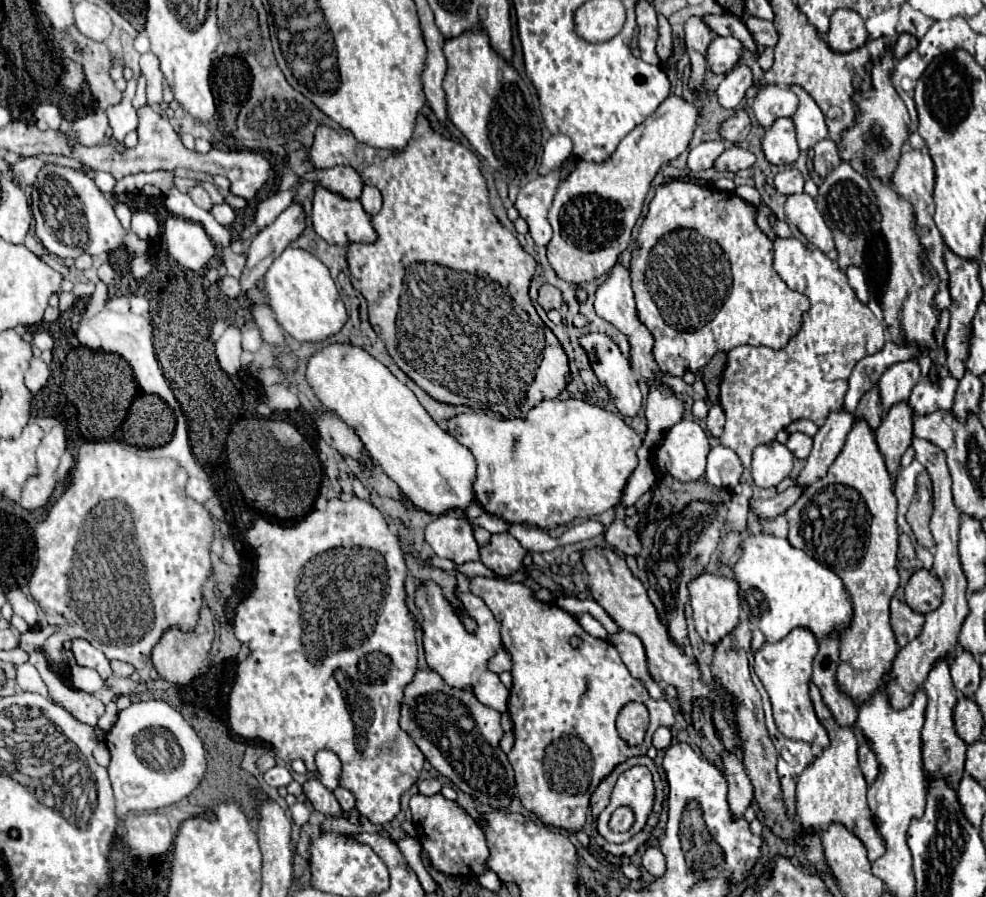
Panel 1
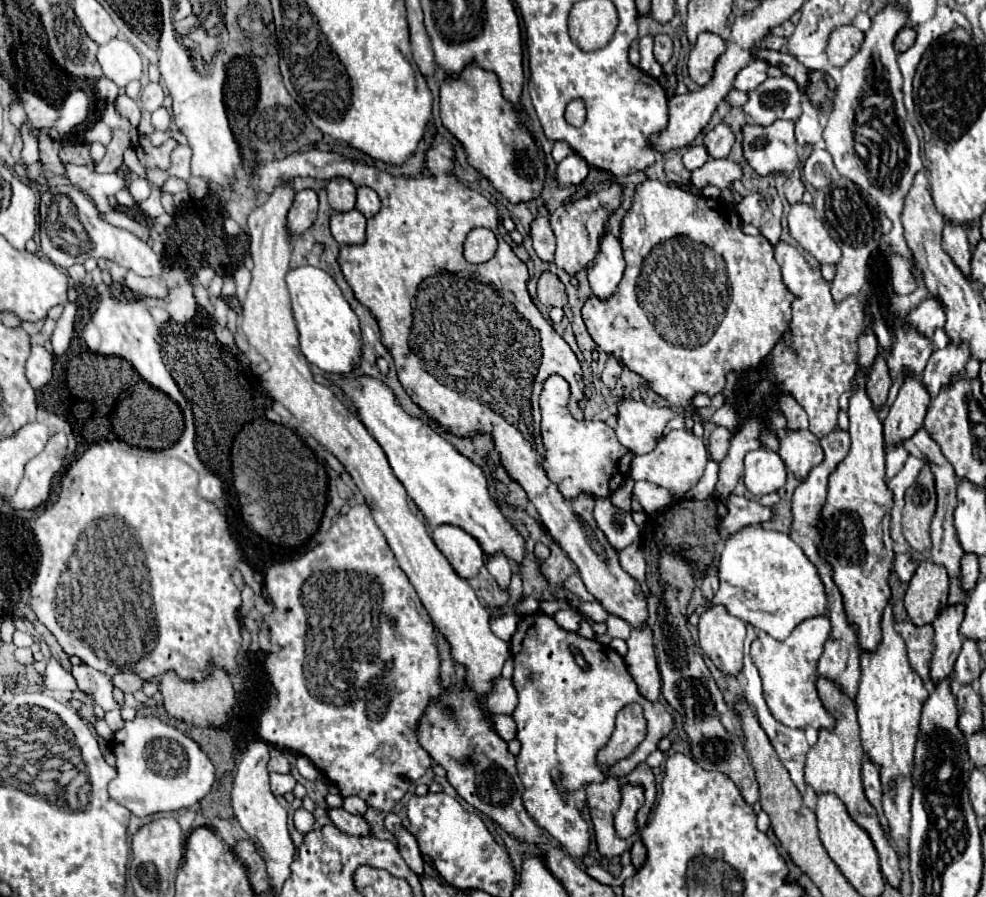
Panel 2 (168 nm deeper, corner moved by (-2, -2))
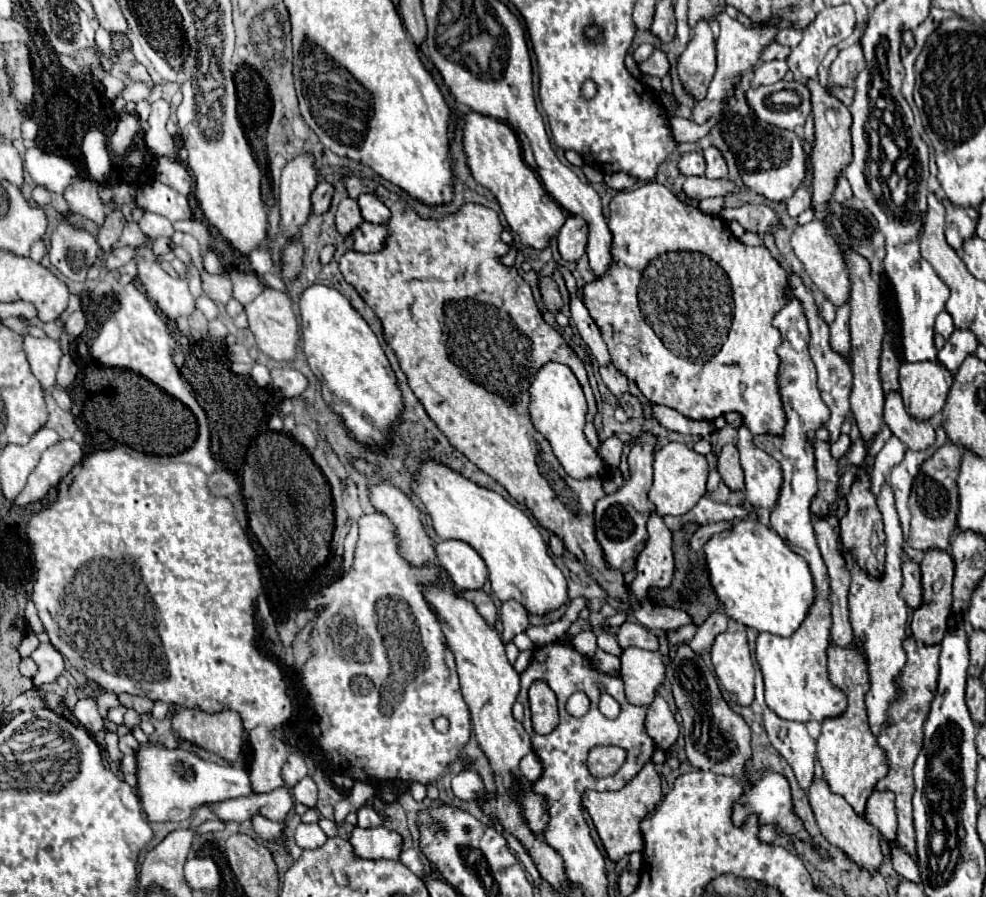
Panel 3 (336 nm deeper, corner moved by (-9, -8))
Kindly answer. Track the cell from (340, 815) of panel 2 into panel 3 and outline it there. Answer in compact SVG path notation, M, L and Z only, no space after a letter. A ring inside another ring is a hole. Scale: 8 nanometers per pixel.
M355 827L351 833L351 845L355 849L355 855L363 859L399 859L403 839L399 833L387 829L387 827L375 827L375 829L361 829Z

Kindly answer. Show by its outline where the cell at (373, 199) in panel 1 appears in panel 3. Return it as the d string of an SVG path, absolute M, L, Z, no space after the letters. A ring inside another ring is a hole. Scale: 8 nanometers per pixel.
M359 195L357 203L359 203L363 219L369 221L369 223L377 223L377 225L381 223L381 225L385 225L389 221L389 217L391 217L389 209L375 195Z

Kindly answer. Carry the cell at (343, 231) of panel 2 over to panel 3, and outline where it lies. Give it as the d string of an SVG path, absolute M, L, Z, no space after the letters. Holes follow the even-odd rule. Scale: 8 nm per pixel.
M363 223L353 235L351 235L351 245L355 251L361 253L371 253L371 251L381 251L385 247L385 241L389 237L389 231L385 225L375 225L375 223Z

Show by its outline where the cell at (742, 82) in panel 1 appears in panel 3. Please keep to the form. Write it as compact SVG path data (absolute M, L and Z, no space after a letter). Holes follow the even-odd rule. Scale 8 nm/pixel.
M769 61L769 63L761 63L755 69L755 77L751 81L753 87L757 85L773 85L777 81L781 81L785 77L785 73L789 71L785 61Z

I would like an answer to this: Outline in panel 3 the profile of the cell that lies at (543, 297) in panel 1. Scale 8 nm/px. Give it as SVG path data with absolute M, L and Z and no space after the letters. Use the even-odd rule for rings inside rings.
M539 277L539 289L541 289L541 295L543 295L543 303L545 303L545 307L547 307L551 313L561 311L563 301L561 301L557 283L555 283L553 279L549 279L549 277Z

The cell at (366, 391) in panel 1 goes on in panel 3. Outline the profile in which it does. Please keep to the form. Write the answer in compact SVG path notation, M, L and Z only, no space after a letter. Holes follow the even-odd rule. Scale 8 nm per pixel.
M437 461L423 463L421 471L415 475L413 491L423 501L441 539L465 541L481 555L499 601L515 599L529 615L537 617L545 617L567 603L567 581L549 557L541 533L521 509L507 503L499 493L463 479L463 475Z

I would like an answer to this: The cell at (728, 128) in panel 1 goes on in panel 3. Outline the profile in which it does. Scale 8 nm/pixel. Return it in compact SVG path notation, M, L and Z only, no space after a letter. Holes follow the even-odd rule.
M709 147L703 151L703 155L705 155L705 163L707 163L705 177L707 179L725 179L727 177L727 165L725 165L721 153L715 147Z

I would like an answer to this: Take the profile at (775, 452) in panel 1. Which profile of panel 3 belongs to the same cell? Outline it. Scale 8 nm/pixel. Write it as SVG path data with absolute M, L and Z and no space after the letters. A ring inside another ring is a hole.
M741 425L741 429L739 429L739 453L741 453L741 465L743 465L745 481L747 481L745 499L757 509L773 507L775 495L779 495L779 463L775 463L775 459L771 459L771 455L767 455L763 449L759 449L753 443L753 433L745 425Z

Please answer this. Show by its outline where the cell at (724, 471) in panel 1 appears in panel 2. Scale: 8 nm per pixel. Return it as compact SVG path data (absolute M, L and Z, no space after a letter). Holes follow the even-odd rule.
M710 459L702 479L696 483L694 489L690 489L686 493L686 497L688 499L706 499L706 497L712 497L712 493L716 491L716 483L718 483L718 471L720 471L720 465L714 459Z

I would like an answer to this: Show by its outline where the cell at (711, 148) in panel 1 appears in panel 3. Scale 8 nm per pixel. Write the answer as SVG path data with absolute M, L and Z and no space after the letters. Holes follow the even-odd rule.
M685 151L685 153L681 153L677 167L679 167L679 171L685 177L689 177L689 175L705 175L703 153L699 153L699 151Z

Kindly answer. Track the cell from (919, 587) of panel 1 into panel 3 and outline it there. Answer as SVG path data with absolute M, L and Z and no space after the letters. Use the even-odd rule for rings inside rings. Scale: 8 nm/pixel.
M927 549L925 557L921 561L921 573L923 573L923 605L913 611L911 619L911 635L915 641L923 645L939 645L943 635L947 633L947 615L951 613L951 583L953 583L953 559L947 551L941 549Z

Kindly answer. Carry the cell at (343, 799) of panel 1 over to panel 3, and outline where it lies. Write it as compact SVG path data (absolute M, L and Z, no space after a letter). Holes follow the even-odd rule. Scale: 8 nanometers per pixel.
M361 807L361 809L357 811L357 815L359 815L357 827L369 829L369 827L379 827L379 825L383 825L383 819L381 819L381 817L377 815L377 811L373 811L371 807Z

